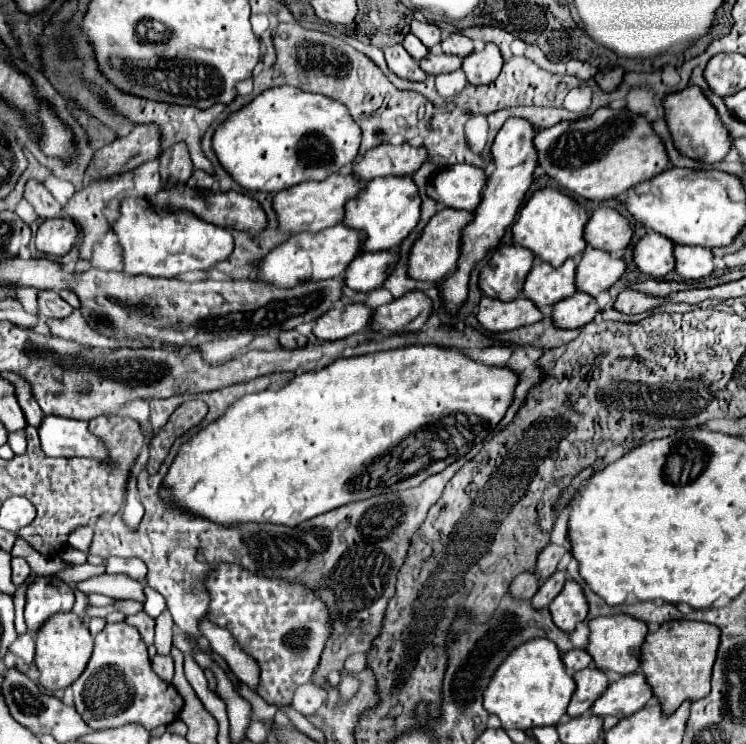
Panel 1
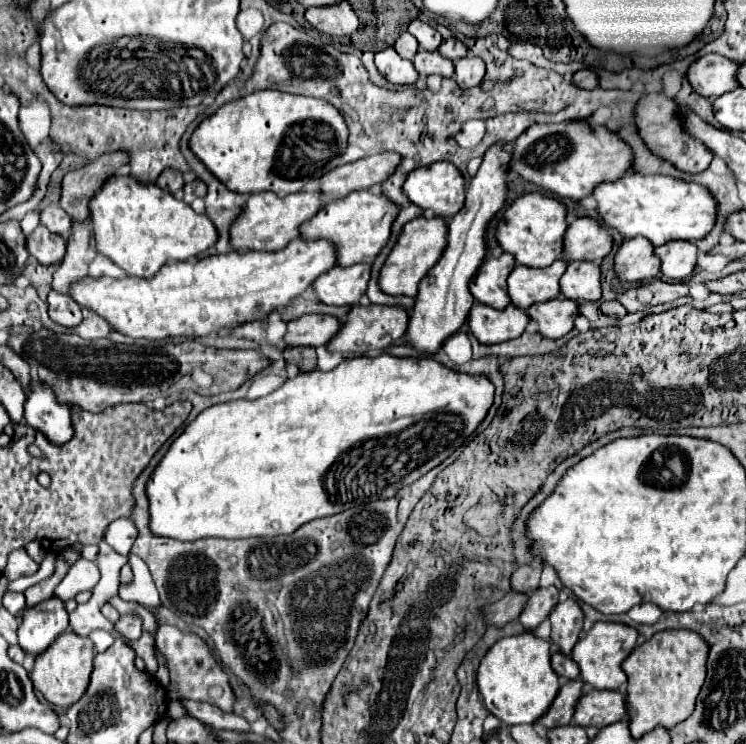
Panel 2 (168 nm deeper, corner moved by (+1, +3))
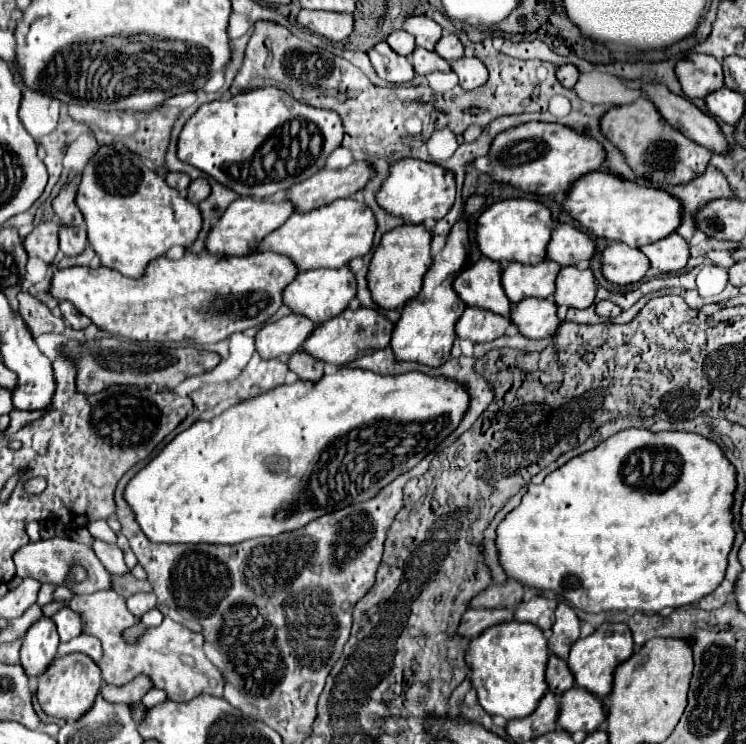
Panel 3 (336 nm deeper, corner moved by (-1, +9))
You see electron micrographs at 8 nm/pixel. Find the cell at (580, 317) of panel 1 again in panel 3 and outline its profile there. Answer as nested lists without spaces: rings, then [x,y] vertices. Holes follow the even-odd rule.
[[[535,297],[523,299],[511,313],[511,321],[519,327],[519,333],[529,339],[553,337],[561,325],[555,301]]]

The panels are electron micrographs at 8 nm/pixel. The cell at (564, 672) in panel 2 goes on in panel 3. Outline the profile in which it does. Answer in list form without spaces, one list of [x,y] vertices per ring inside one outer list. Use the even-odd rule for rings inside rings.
[[[557,655],[549,657],[549,663],[547,663],[547,683],[549,683],[549,689],[555,691],[557,695],[561,695],[563,691],[567,691],[567,689],[571,689],[575,685],[571,669],[567,667],[567,661],[559,659]]]

